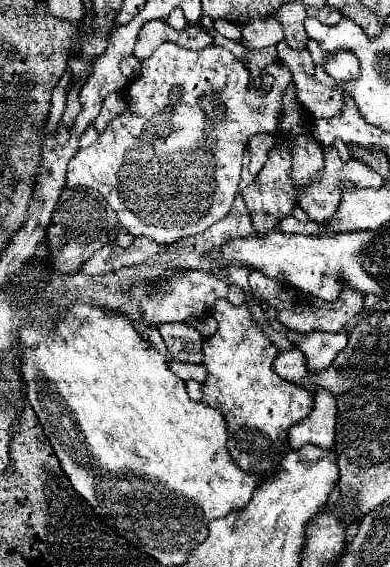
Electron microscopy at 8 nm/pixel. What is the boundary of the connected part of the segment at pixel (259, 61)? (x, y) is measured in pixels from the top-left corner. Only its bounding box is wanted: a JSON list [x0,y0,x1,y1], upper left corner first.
[246,45,278,81]

